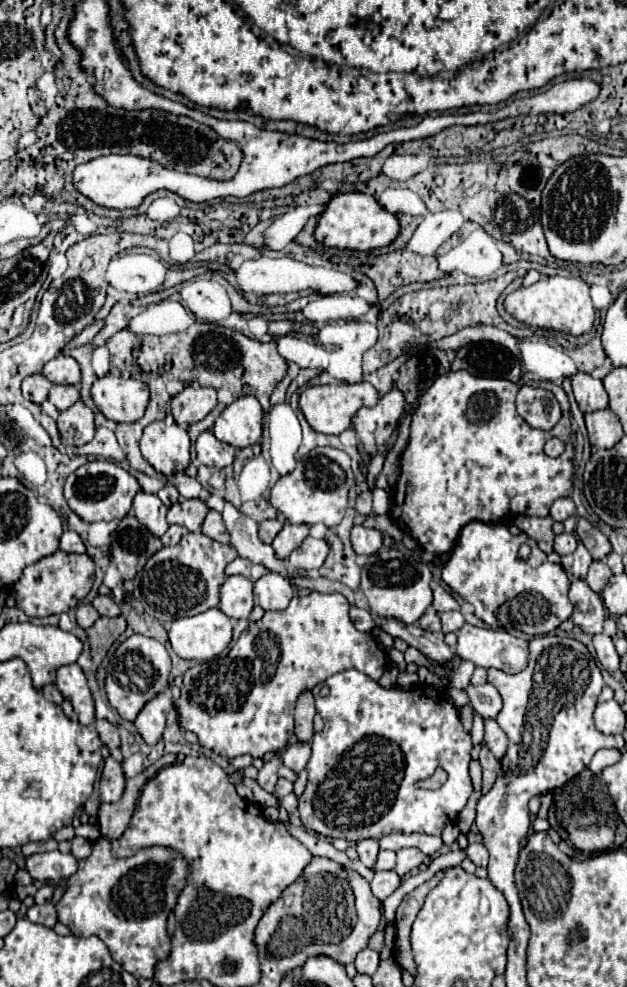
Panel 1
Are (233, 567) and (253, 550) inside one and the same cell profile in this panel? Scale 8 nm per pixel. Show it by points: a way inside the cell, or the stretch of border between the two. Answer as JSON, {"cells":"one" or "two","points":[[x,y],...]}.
{"cells":"two","points":[[237,557],[261,564],[269,569],[269,571]]}

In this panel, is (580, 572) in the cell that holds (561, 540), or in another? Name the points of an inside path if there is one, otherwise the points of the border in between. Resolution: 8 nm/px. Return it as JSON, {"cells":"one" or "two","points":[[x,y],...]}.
{"cells":"two","points":[[561,557],[567,556],[568,554],[574,552],[574,550],[576,550],[576,548],[578,547],[579,541]]}

